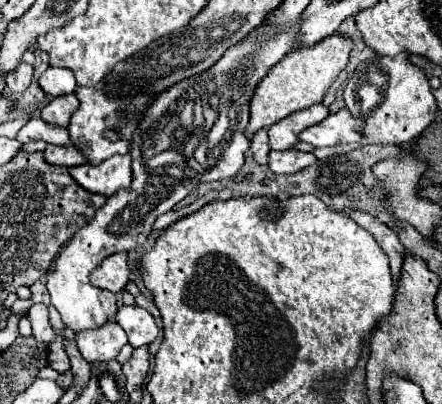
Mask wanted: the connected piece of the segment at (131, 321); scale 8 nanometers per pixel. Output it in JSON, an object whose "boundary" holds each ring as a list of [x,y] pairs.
{"boundary":[[[122,305],[118,309],[118,317],[116,317],[118,325],[126,331],[128,335],[128,343],[136,349],[136,347],[142,347],[142,345],[150,345],[156,335],[158,335],[158,327],[154,323],[154,317],[138,307],[138,305]]]}

